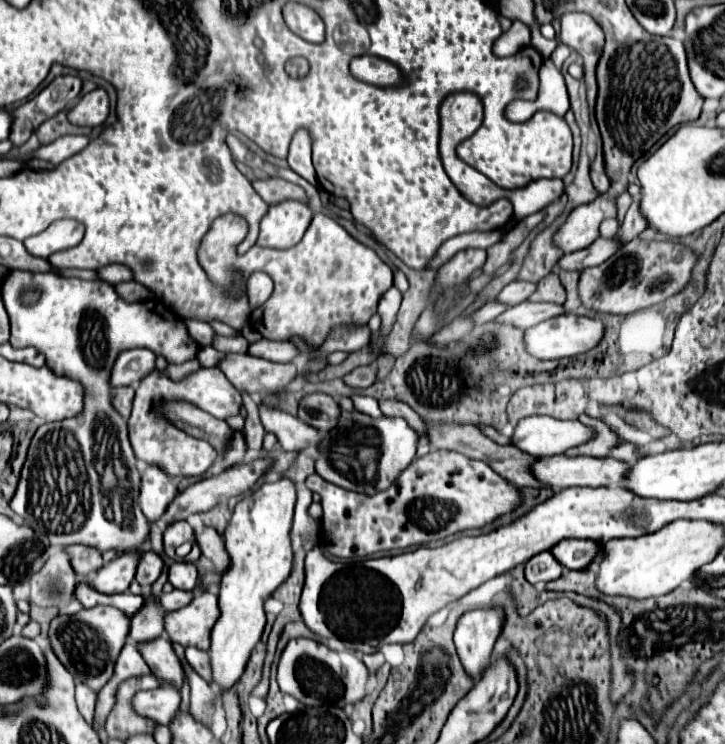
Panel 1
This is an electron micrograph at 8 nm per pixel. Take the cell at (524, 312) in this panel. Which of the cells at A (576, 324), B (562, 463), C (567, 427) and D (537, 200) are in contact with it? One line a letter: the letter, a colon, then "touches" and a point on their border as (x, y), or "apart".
A: touches (544, 320)
B: apart
C: apart
D: apart

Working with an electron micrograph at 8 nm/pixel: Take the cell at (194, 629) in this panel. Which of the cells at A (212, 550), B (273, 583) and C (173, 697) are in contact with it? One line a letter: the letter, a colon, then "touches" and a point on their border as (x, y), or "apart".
A: apart
B: touches (216, 620)
C: apart

